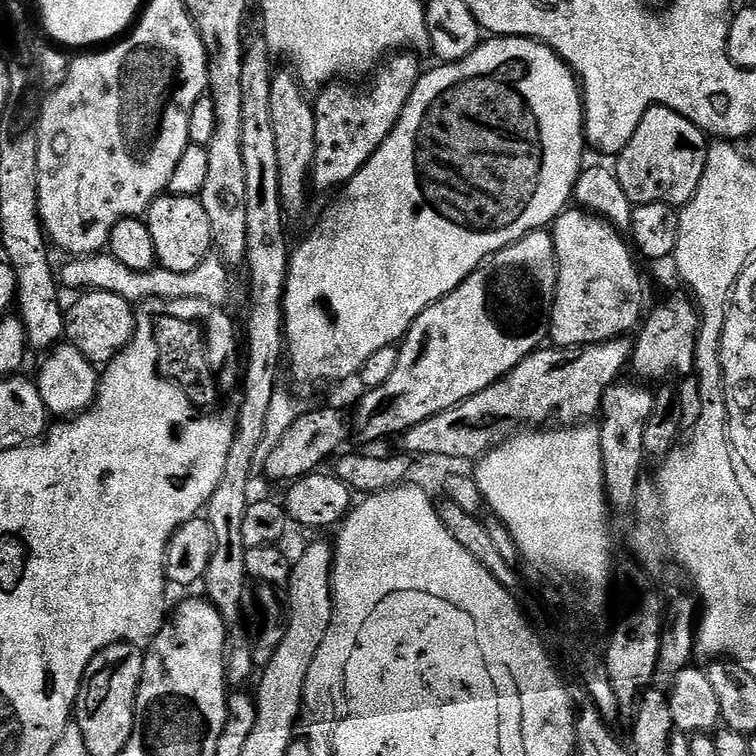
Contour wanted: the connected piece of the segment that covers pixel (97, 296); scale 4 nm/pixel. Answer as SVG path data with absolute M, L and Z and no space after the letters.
M85 291L75 298L77 300L72 305L67 305L64 313L64 335L67 343L73 344L91 364L106 366L132 341L132 331L136 328L136 308L126 298L106 292Z

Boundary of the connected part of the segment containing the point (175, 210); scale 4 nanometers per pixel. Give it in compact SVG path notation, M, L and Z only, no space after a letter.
M171 194L160 196L148 207L146 223L150 230L150 238L154 238L157 265L165 268L166 271L194 270L213 251L210 222L206 219L206 210L202 210L202 202L195 196L174 196Z

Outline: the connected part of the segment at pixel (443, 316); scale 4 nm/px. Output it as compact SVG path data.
M548 230L527 232L526 235L518 238L510 246L498 250L493 256L482 261L480 267L475 268L453 292L443 296L437 304L432 304L412 323L410 330L404 335L404 339L399 345L400 357L398 358L398 366L394 366L394 374L390 374L390 378L386 378L386 382L382 382L382 386L367 389L363 393L364 397L356 404L356 413L350 416L351 431L353 428L356 431L357 438L365 440L368 444L376 444L379 440L386 439L387 436L397 435L396 437L399 437L416 424L426 422L451 408L457 408L462 401L470 399L482 390L486 390L494 382L498 382L503 376L513 372L530 353L537 351L545 343L546 321L550 316L552 294L556 291L556 269L556 251L554 250L552 233Z

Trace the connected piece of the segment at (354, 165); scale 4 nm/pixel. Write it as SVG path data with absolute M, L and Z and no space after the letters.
M411 50L389 55L367 77L368 84L351 88L348 82L329 82L314 96L316 149L312 158L310 184L316 188L336 188L348 183L386 142L394 130L414 86L420 81L421 57Z

